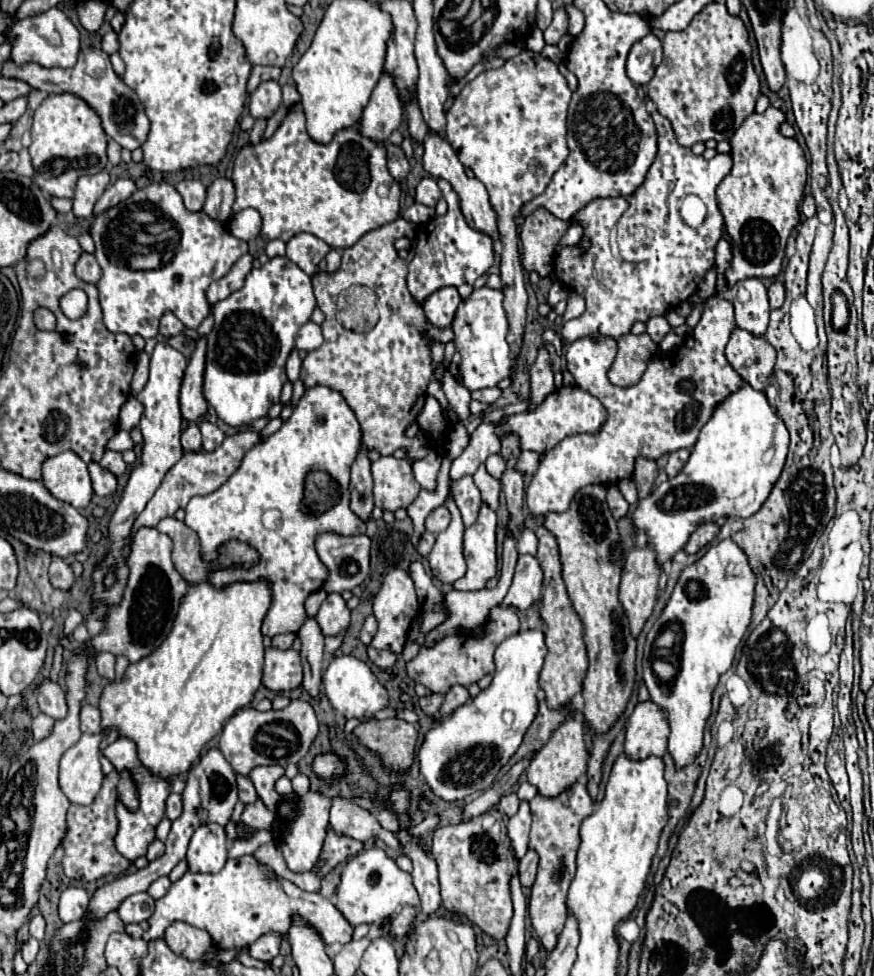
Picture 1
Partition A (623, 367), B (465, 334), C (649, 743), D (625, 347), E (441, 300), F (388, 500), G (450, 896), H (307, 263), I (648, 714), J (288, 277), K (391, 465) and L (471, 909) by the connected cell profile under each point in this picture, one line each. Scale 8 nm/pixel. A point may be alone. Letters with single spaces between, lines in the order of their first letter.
A D
B
C I
E
F K
G L
H
J

